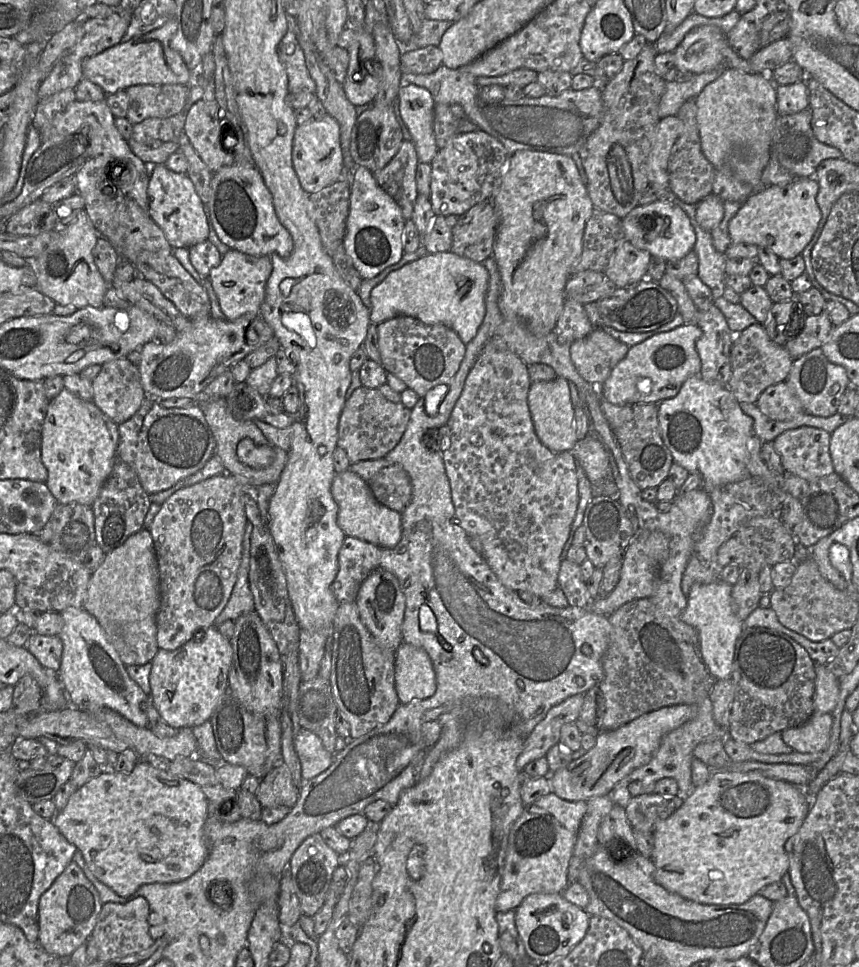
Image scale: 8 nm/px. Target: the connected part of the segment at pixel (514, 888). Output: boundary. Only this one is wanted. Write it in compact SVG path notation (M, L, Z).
M552 792L524 807L509 832L496 912L515 910L530 894L562 893L567 888L569 863L586 811L586 801L563 800Z

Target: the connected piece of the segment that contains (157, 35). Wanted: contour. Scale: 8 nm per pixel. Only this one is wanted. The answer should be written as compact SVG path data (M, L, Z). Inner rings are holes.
M174 17L161 27L146 34L135 36L127 41L105 49L82 62L83 78L99 85L109 95L137 84L187 84L192 82L192 71L187 67L183 57L170 46L178 29Z

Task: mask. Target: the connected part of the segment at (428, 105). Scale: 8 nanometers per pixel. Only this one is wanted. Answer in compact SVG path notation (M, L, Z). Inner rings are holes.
M400 84L397 97L401 118L412 136L419 162L431 164L438 151L433 131L435 102L431 93L414 84Z

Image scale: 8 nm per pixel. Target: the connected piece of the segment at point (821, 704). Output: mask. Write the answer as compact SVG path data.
M815 664L815 672L815 712L832 713L839 699L839 680L827 668L826 664Z

